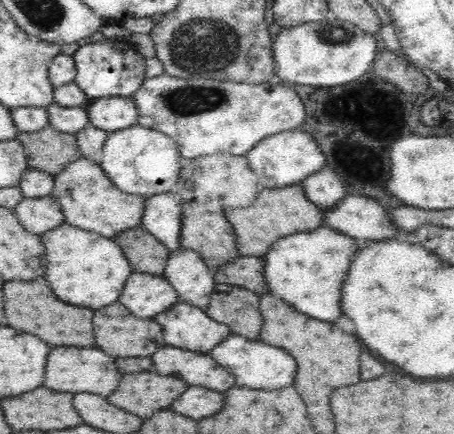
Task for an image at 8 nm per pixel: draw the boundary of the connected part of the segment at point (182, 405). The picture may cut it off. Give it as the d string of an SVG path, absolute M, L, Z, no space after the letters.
M192 386L187 393L173 402L171 409L179 414L185 414L188 418L209 418L223 410L225 406L225 394L202 386Z

